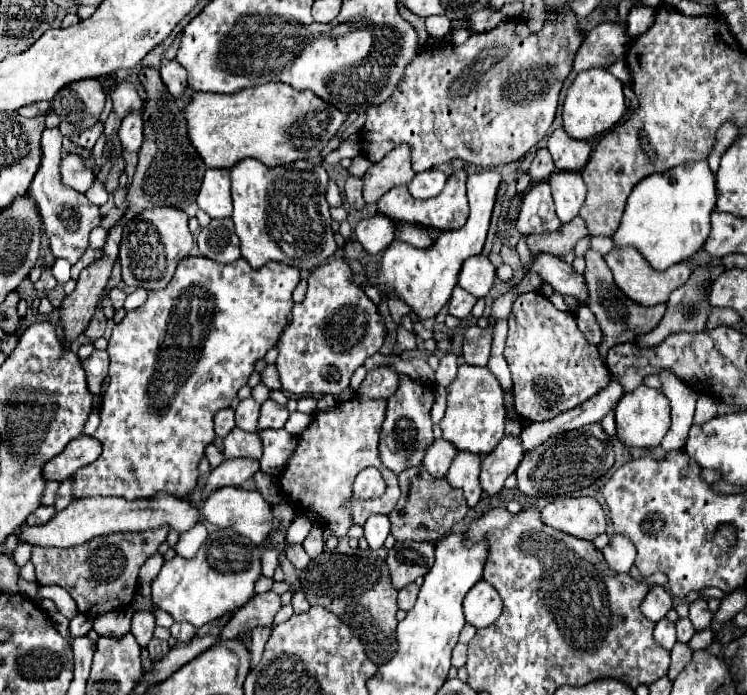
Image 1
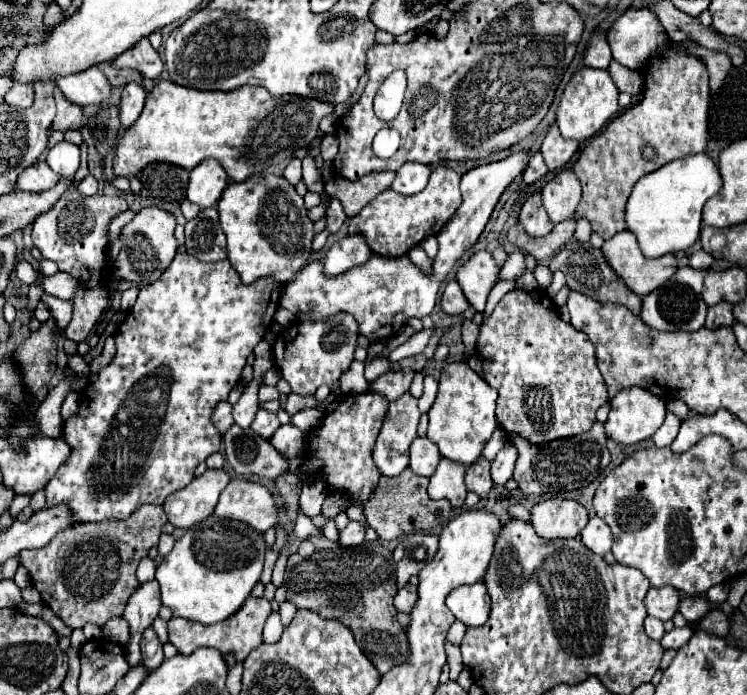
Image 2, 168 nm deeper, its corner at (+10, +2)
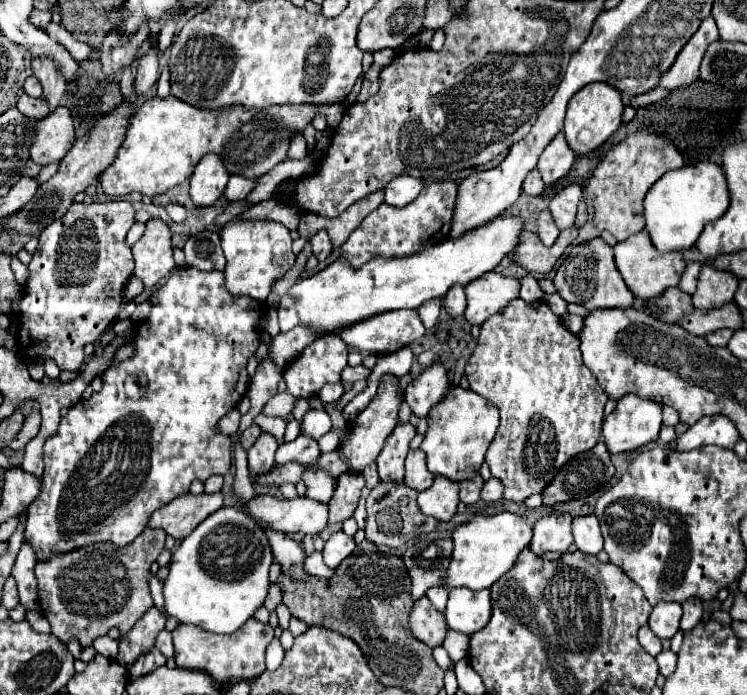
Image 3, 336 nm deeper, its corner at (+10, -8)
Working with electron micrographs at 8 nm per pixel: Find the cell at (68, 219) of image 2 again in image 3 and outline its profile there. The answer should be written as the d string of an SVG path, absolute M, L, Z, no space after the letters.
M124 200L72 204L64 218L48 228L48 236L40 236L40 244L28 264L28 280L18 304L18 354L20 358L52 358L60 370L76 372L84 362L84 346L94 344L98 336L116 320L124 286L134 270L132 248L126 244L126 234L134 224L134 206Z

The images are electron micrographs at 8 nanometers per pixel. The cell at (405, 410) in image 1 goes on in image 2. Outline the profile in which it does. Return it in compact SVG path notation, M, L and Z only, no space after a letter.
M406 392L396 402L390 402L380 428L378 440L374 444L374 464L384 476L398 476L408 466L408 448L418 436L420 410L418 400Z

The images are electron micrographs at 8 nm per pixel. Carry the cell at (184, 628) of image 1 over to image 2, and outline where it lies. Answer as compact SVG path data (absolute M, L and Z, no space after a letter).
M248 596L248 600L244 602L244 608L240 608L240 612L236 612L236 616L230 616L228 620L222 620L220 624L204 626L204 624L196 624L196 622L184 620L184 618L170 618L168 636L180 654L192 654L200 646L212 646L212 648L218 648L222 654L234 652L236 660L244 660L256 646L262 644L262 628L264 628L266 618L270 616L270 612L272 612L272 606L264 596L262 598Z

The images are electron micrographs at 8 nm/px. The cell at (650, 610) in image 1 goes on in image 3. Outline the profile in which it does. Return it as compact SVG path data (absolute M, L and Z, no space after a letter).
M660 602L652 608L648 626L660 640L670 640L680 630L680 618L682 606L678 602Z

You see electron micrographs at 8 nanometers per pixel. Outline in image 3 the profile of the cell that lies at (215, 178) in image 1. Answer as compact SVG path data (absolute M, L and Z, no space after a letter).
M206 154L192 178L190 178L190 198L194 200L194 204L198 206L212 206L224 192L226 184L228 184L228 170L224 170L224 164L220 162L220 158L216 158L216 154Z

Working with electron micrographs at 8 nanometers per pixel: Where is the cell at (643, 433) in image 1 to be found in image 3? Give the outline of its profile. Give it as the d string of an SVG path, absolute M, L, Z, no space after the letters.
M628 394L628 396L622 396L618 400L616 410L604 418L602 436L604 436L604 442L610 450L610 454L620 454L620 452L636 450L636 448L656 440L660 426L662 426L662 406L658 402L640 398L636 394Z

